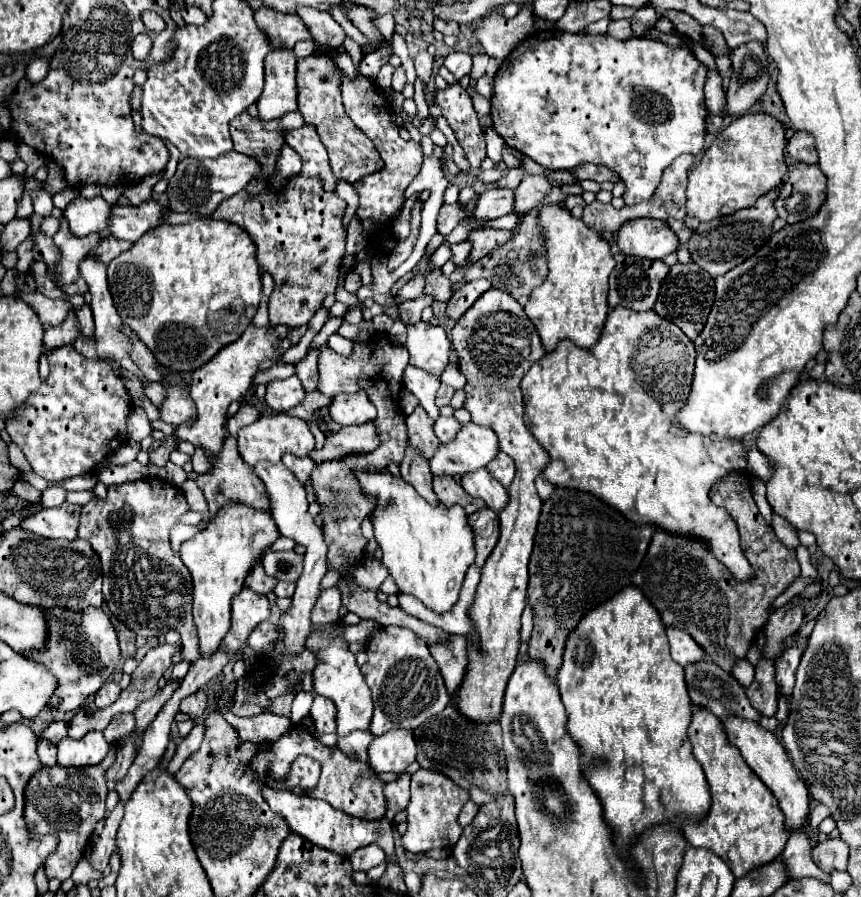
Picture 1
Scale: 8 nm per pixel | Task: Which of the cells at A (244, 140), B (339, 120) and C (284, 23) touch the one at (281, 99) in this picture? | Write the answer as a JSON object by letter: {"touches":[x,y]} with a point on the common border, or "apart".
{"A":{"touches":[275,119]},"B":{"touches":[297,86]},"C":{"touches":[284,48]}}

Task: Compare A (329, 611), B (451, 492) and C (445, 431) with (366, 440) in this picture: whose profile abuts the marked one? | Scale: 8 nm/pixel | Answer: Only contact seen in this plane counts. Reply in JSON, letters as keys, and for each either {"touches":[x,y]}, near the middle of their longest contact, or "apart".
{"A":"apart","B":"apart","C":"apart"}

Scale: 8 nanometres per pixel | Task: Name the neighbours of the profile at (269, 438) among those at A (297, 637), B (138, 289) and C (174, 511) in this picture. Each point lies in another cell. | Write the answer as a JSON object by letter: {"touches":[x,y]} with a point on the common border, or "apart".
{"A":{"touches":[267,462]},"B":"apart","C":"apart"}

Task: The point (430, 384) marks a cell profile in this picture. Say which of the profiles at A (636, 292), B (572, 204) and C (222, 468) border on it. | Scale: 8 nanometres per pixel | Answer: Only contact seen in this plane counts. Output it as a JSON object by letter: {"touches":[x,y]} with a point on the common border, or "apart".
{"A":"apart","B":"apart","C":"apart"}

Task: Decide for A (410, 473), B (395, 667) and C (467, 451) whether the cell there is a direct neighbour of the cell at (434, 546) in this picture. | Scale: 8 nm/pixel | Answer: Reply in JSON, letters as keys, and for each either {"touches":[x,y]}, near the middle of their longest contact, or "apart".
{"A":{"touches":[417,492]},"B":"apart","C":"apart"}

